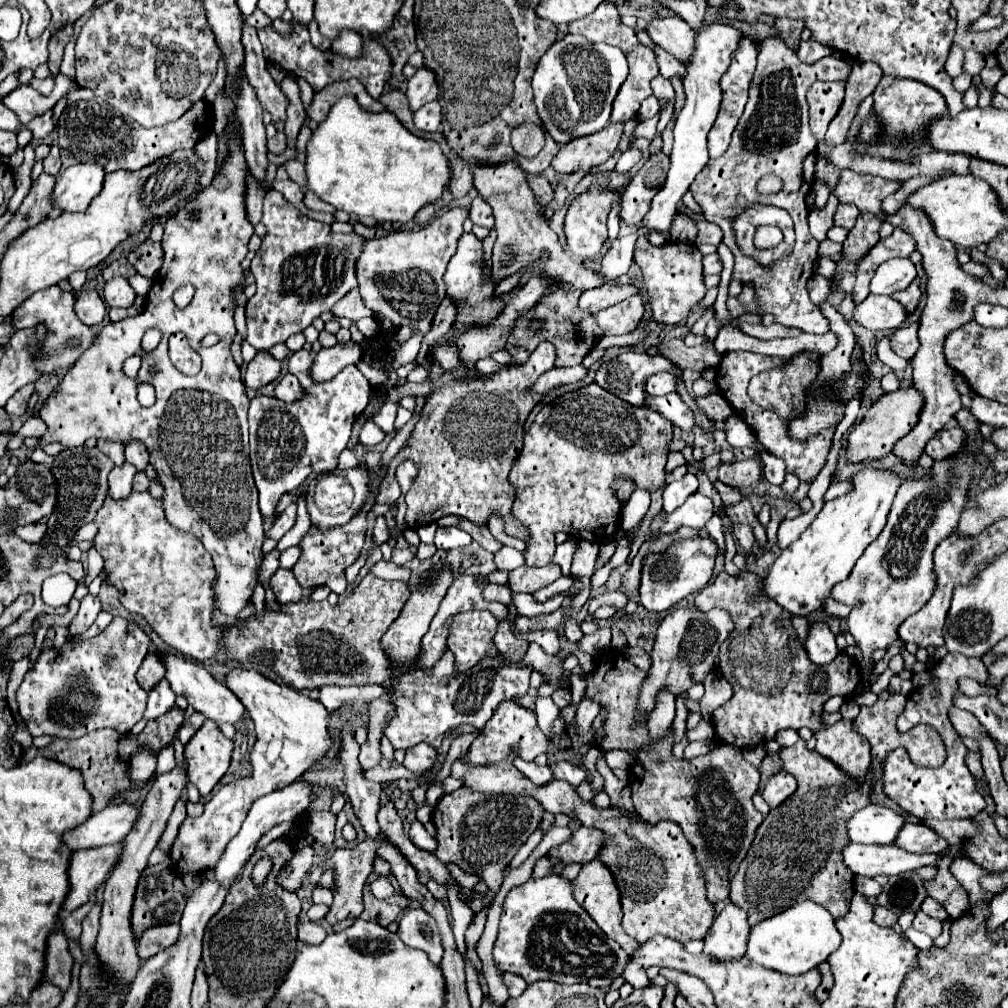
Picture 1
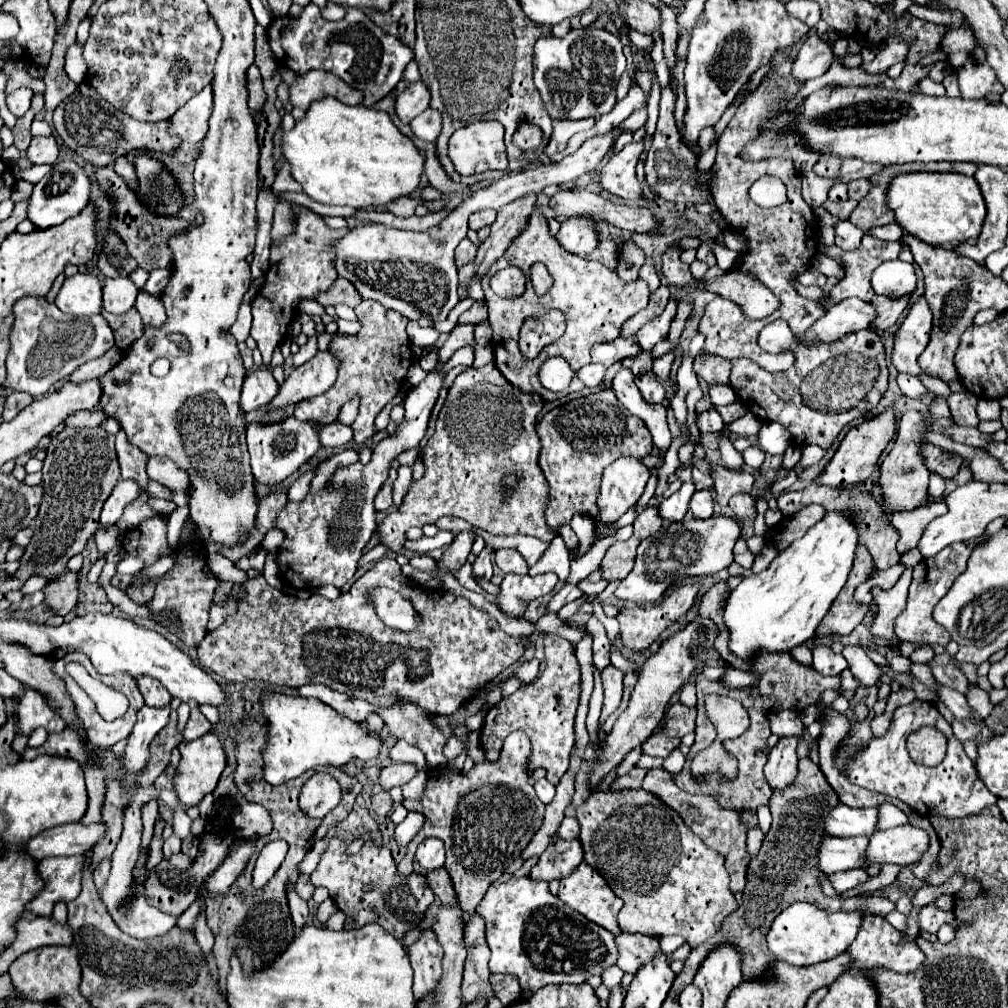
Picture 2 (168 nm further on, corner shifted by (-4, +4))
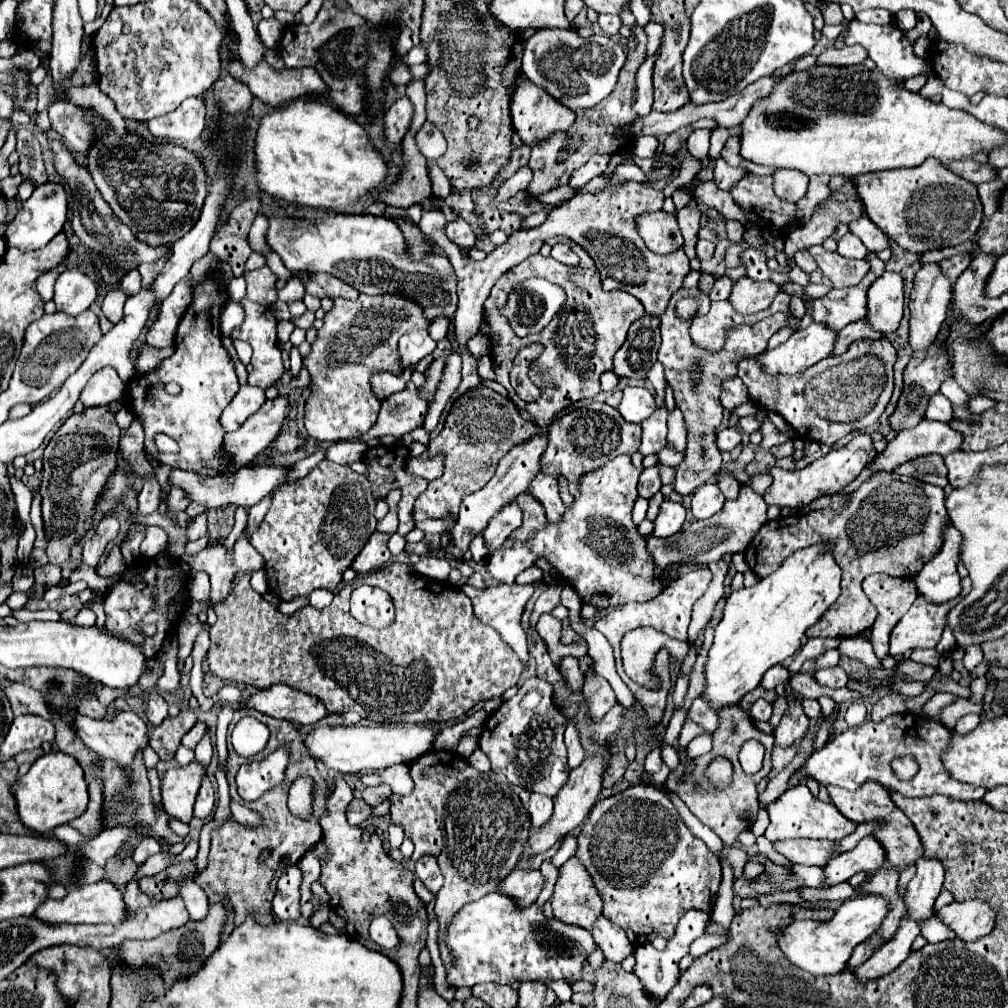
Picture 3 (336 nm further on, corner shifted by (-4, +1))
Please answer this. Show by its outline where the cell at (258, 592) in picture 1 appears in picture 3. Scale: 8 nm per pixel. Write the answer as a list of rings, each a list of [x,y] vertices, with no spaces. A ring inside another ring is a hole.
[[[203,513],[193,518],[193,521],[187,526],[187,541],[195,541],[207,533],[207,514]]]

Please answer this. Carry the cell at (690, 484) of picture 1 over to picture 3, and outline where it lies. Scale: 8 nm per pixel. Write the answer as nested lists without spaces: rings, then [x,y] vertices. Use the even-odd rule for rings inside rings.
[[[665,499],[659,507],[659,515],[655,519],[655,529],[653,537],[667,539],[675,535],[685,523],[685,507],[681,503],[675,503],[671,499]]]

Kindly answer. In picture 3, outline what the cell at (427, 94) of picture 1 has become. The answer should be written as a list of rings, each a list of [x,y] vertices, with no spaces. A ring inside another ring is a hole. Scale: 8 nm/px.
[[[407,97],[395,101],[385,111],[385,117],[383,117],[383,133],[385,133],[385,139],[391,145],[401,145],[403,137],[409,131],[411,117],[413,117],[413,105],[411,105],[411,101]]]

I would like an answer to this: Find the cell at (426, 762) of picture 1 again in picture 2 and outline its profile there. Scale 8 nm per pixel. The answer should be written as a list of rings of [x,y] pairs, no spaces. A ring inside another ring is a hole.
[[[407,762],[389,764],[389,766],[385,766],[381,770],[379,784],[383,786],[383,790],[389,790],[393,786],[405,786],[415,774],[417,774],[417,766],[415,764],[407,764]]]

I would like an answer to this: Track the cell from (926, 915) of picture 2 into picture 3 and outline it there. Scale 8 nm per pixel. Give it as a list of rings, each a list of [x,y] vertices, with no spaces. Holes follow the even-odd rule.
[[[969,899],[963,903],[953,901],[937,911],[937,917],[945,921],[963,941],[977,941],[989,935],[995,927],[993,909],[983,899]]]

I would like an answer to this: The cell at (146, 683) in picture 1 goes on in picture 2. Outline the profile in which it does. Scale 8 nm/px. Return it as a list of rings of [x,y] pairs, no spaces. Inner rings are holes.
[[[139,676],[137,686],[145,698],[145,704],[149,706],[165,706],[171,702],[171,696],[165,686],[159,680],[153,680],[151,676]]]

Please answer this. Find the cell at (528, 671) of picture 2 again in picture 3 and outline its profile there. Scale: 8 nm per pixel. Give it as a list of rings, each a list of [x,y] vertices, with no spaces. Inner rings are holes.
[[[513,583],[513,585],[495,585],[495,587],[487,587],[487,589],[475,589],[471,585],[463,585],[461,591],[471,599],[475,615],[485,625],[491,625],[493,629],[499,631],[502,639],[511,646],[522,663],[528,661],[527,636],[525,631],[521,629],[521,615],[523,615],[525,603],[529,601],[529,597],[535,591],[535,585],[517,585],[517,583]]]

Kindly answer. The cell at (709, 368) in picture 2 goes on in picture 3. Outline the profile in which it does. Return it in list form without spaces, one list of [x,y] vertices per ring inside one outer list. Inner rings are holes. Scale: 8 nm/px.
[[[733,377],[733,379],[727,379],[723,383],[723,391],[721,391],[721,403],[723,407],[731,413],[735,407],[739,407],[741,403],[747,403],[751,401],[749,399],[749,391],[745,387],[745,383],[739,379],[739,377]]]

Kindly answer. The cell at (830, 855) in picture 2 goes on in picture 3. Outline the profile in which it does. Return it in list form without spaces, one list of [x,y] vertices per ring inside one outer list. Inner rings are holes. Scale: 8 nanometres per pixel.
[[[787,839],[787,841],[775,841],[775,851],[787,857],[791,863],[799,865],[827,865],[833,841],[827,839]]]

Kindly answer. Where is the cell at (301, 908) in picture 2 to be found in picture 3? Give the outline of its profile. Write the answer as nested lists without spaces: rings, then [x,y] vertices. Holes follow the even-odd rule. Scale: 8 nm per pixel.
[[[295,865],[287,867],[279,879],[273,899],[273,913],[283,923],[293,923],[299,919],[299,883],[301,871]]]

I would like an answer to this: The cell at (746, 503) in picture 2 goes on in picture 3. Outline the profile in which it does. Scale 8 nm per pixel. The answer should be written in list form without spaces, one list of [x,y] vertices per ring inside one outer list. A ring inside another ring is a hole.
[[[721,471],[717,477],[719,477],[719,483],[717,483],[717,485],[719,485],[719,489],[723,491],[723,495],[725,495],[727,499],[737,497],[739,487],[741,487],[741,485],[739,485],[739,481],[737,481],[735,477],[731,477],[729,473],[725,473],[725,471]]]

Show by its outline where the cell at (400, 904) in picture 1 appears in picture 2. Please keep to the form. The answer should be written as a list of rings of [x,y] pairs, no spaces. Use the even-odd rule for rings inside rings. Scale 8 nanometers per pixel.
[[[331,840],[315,872],[311,872],[313,886],[325,886],[335,900],[337,908],[347,914],[345,928],[361,928],[367,922],[381,924],[397,940],[423,920],[427,906],[435,900],[425,874],[411,874],[407,878],[397,876],[397,866],[391,852],[375,842],[365,842],[357,854],[347,854],[339,840]]]

